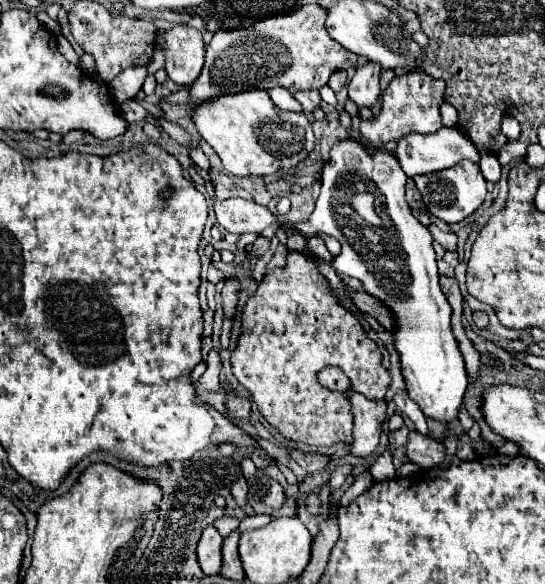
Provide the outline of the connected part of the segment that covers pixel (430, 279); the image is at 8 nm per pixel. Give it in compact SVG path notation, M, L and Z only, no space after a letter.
M343 139L331 147L331 159L323 167L321 195L317 199L315 211L309 221L301 223L299 231L307 237L331 235L341 243L341 255L331 261L331 267L349 277L363 281L363 287L369 295L381 299L397 317L395 349L401 357L401 369L407 383L409 397L421 407L425 417L431 417L443 425L449 425L457 419L463 405L463 393L469 385L465 363L459 353L457 341L451 333L451 305L439 289L437 261L433 251L433 237L413 215L405 201L405 183L407 175L403 173L399 161L387 153L367 153L363 145L355 139Z

